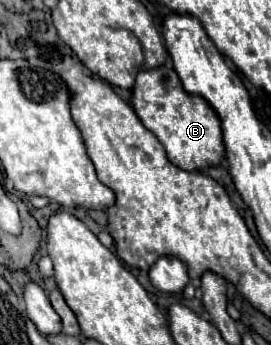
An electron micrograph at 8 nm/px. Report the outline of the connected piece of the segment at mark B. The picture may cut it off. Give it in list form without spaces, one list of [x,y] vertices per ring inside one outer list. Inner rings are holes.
[[[164,64],[158,70],[144,70],[136,76],[132,106],[142,124],[162,142],[174,166],[188,172],[202,172],[210,166],[220,166],[224,160],[226,152],[218,114],[202,96],[192,96],[182,88],[180,78],[170,64]]]

